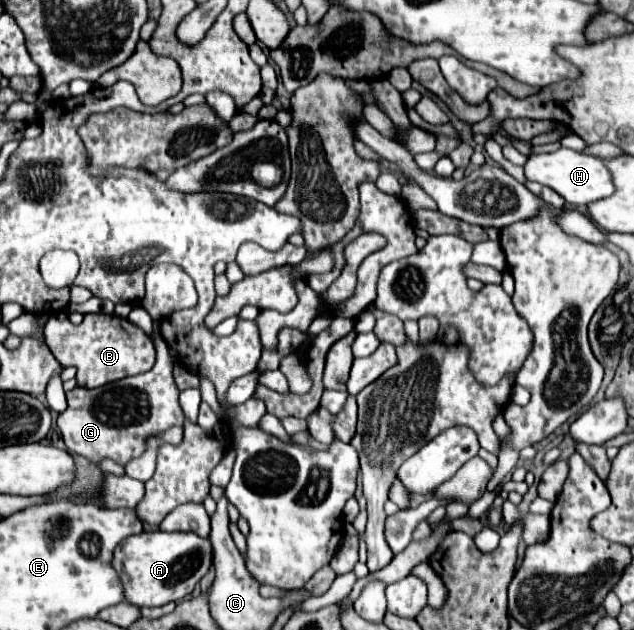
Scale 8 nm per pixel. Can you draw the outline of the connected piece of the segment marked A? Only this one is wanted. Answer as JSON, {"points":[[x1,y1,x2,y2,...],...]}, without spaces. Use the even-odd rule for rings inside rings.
{"points":[[142,531,122,541,114,551,114,569,124,583,124,597,136,607,160,607,172,601,180,601,190,595,196,583,208,573,212,565,212,543,196,533,166,533,166,531]]}

